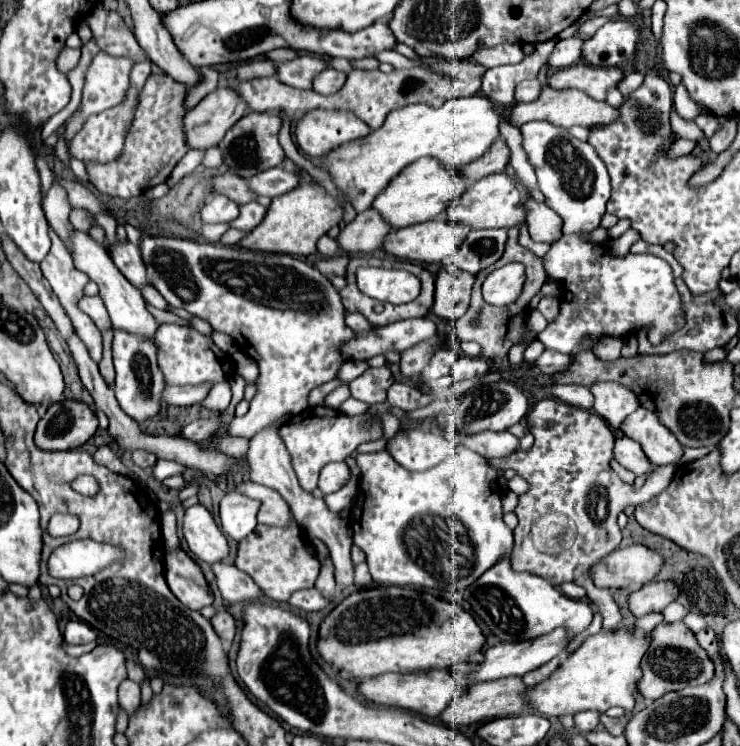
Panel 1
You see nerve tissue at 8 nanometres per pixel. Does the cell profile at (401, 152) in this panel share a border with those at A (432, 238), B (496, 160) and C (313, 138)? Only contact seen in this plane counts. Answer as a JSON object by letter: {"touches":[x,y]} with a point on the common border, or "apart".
{"A":"apart","B":{"touches":[481,156]},"C":{"touches":[345,142]}}

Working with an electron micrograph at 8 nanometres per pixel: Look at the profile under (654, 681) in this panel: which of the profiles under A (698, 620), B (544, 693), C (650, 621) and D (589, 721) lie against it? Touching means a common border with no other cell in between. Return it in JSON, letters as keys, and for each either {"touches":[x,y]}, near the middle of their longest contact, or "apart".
{"A":{"touches":[688,627]},"B":{"touches":[641,661]},"C":{"touches":[656,625]},"D":"apart"}

